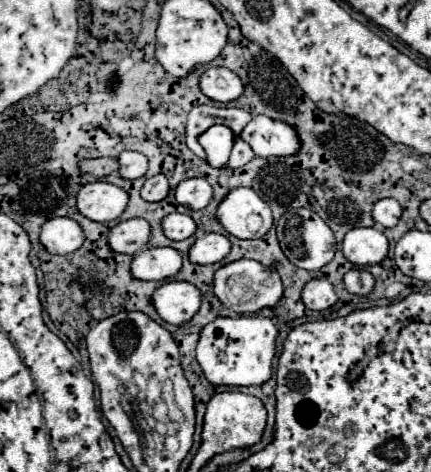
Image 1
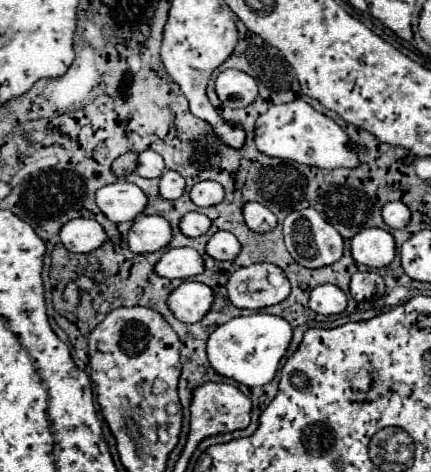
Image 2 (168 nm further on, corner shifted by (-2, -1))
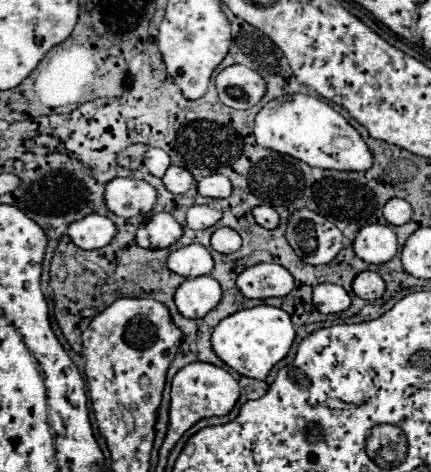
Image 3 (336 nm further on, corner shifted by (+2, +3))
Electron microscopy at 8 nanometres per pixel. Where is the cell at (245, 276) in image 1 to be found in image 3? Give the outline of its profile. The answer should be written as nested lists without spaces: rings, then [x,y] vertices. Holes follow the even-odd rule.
[[[256,264],[238,276],[236,286],[246,298],[286,296],[294,288],[294,278],[280,264]]]

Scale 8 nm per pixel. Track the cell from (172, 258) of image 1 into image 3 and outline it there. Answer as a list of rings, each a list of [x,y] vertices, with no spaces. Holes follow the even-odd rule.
[[[190,244],[168,256],[168,268],[184,278],[198,278],[214,270],[214,260],[204,246]]]

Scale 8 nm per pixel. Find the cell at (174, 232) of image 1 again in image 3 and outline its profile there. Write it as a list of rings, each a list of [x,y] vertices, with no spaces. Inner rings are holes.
[[[192,206],[188,210],[188,226],[192,230],[202,230],[214,226],[222,218],[222,212],[210,206]]]

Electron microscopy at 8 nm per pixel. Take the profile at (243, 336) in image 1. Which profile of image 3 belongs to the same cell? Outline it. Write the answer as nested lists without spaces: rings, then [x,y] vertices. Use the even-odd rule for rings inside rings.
[[[254,306],[248,310],[234,312],[232,316],[224,318],[212,334],[212,348],[214,352],[236,372],[248,378],[264,380],[268,372],[288,354],[294,342],[294,326],[290,314],[276,306]]]

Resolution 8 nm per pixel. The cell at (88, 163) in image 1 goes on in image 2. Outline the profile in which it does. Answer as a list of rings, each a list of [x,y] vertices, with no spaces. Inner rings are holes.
[[[134,152],[122,154],[118,160],[114,160],[112,172],[114,172],[118,178],[124,178],[124,176],[128,176],[130,172],[136,170],[136,160],[138,160],[138,154],[134,154]]]

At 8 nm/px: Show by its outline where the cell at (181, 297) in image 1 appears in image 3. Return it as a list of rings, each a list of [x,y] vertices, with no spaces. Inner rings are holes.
[[[212,276],[186,278],[176,290],[176,306],[186,318],[204,318],[222,300],[222,286]]]

